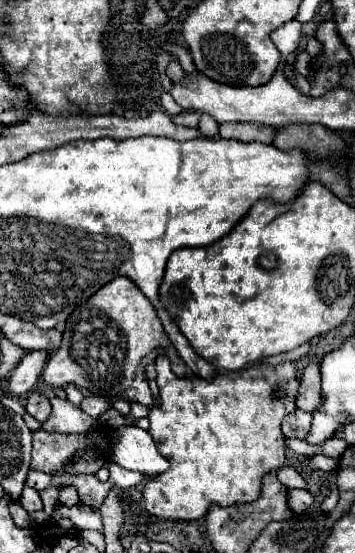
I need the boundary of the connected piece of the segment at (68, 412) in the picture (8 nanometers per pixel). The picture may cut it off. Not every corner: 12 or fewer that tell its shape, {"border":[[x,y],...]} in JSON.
{"border":[[50,398],[52,414],[42,424],[46,432],[64,434],[96,428],[80,406]]}

